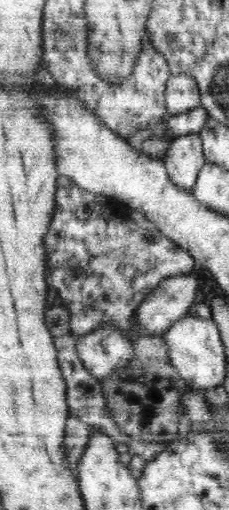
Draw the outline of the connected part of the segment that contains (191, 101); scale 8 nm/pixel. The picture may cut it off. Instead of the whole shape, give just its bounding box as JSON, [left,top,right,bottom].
[164,73,200,115]

